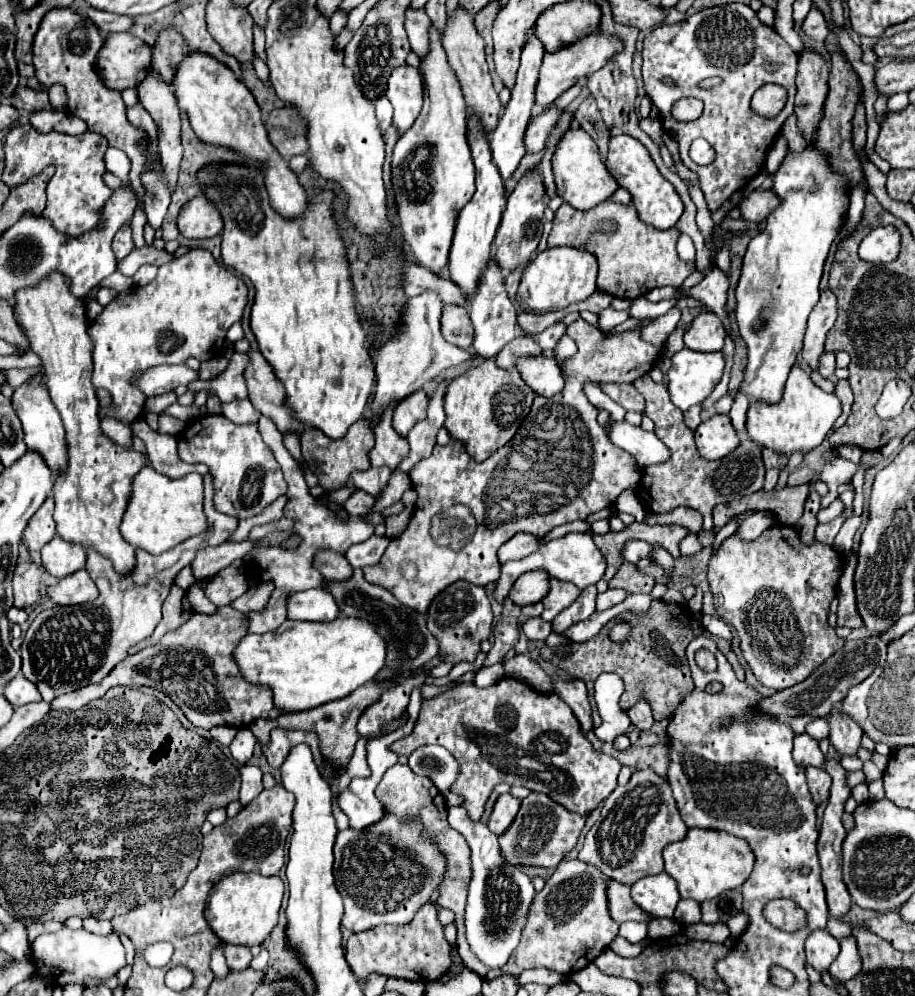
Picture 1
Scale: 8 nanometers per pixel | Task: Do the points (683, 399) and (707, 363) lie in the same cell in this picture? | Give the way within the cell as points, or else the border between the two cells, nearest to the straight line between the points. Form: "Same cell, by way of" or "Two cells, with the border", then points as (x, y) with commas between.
Same cell, by way of (700, 382)

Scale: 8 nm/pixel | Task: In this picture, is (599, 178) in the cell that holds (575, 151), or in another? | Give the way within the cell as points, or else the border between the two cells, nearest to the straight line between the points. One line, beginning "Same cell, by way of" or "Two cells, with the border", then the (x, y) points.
Same cell, by way of (591, 163)

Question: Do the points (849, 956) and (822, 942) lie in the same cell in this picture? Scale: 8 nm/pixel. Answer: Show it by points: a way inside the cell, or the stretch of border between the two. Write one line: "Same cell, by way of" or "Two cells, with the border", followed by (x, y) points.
Two cells, with the border (829, 970), (830, 966), (832, 965), (832, 962), (834, 962), (834, 960), (838, 957), (838, 954), (840, 953), (839, 941)

